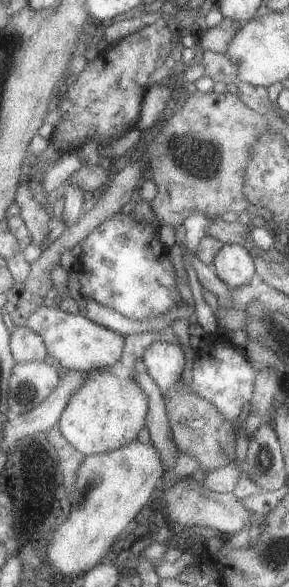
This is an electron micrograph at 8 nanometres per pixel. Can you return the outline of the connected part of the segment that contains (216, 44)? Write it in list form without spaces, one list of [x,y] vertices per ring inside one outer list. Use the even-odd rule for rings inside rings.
[[[221,19],[217,25],[213,27],[203,27],[199,25],[195,31],[195,39],[197,39],[197,47],[201,51],[211,51],[211,53],[221,53],[227,43],[231,41],[231,37],[241,29],[241,23],[233,21],[233,19]]]

